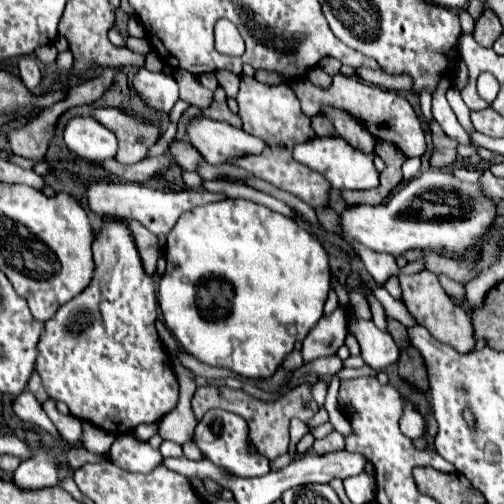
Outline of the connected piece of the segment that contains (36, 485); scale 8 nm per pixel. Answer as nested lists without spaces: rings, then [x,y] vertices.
[[[38,450],[34,458],[24,460],[16,470],[12,482],[22,488],[22,490],[42,490],[56,486],[58,482],[58,460],[44,452]]]

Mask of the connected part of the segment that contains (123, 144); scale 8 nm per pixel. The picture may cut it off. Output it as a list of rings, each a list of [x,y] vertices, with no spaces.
[[[94,106],[92,118],[112,130],[118,138],[116,160],[122,164],[134,164],[146,156],[148,146],[152,146],[160,136],[160,124],[128,114],[124,108],[114,106]]]

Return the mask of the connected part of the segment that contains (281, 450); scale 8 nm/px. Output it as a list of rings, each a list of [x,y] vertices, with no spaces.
[[[300,384],[294,390],[290,390],[286,396],[274,400],[274,402],[266,402],[266,400],[258,400],[250,394],[246,394],[244,390],[232,390],[228,386],[200,386],[192,398],[192,412],[196,416],[196,420],[202,420],[202,416],[210,410],[210,408],[222,408],[222,410],[230,410],[238,416],[242,416],[248,422],[250,428],[250,440],[254,444],[254,448],[264,454],[268,460],[276,460],[278,456],[288,452],[288,444],[290,444],[290,420],[292,418],[300,418],[302,422],[308,422],[316,412],[318,412],[318,404],[310,392],[310,384]]]

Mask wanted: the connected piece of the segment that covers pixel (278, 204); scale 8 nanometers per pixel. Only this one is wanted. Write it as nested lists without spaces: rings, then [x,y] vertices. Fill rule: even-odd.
[[[221,179],[204,180],[202,188],[210,192],[224,193],[229,198],[252,200],[290,218],[295,216],[294,210],[284,202],[245,184],[233,183]]]

